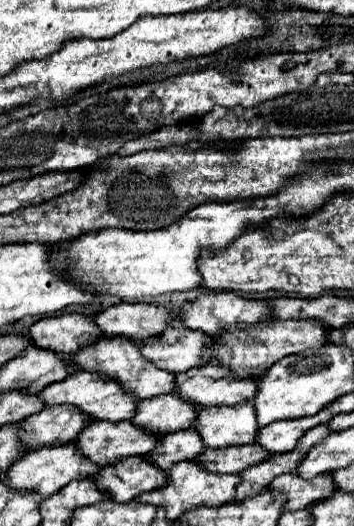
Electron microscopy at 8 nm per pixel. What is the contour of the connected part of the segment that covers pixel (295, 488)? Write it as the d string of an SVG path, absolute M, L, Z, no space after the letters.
M283 473L275 477L269 489L287 493L287 509L309 509L311 505L315 505L315 501L331 497L337 487L331 473L321 473L313 479L303 479L297 473Z

